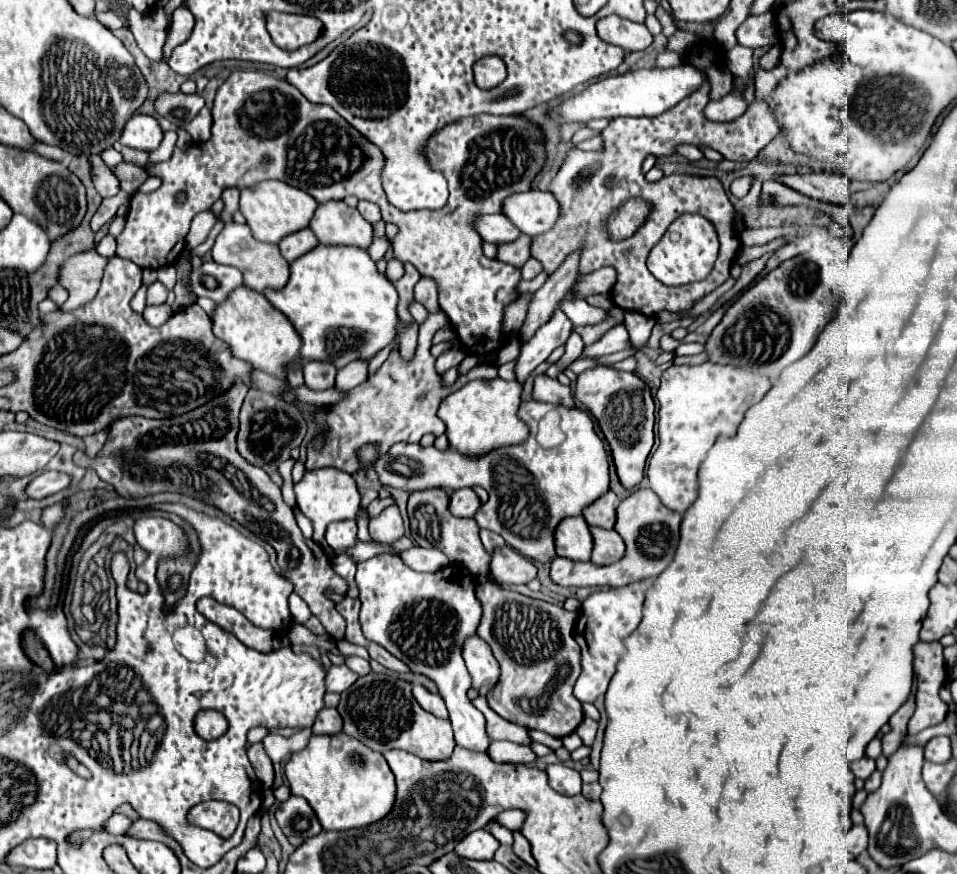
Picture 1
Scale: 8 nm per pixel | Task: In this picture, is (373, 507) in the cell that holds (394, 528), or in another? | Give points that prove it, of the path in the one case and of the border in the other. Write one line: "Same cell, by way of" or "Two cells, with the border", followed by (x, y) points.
Two cells, with the border (371, 517), (378, 517), (386, 508), (395, 505)

